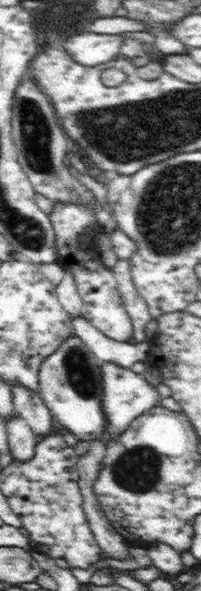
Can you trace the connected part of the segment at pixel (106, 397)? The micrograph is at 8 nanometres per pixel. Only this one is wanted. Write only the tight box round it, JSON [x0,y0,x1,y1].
[100,362,160,436]

